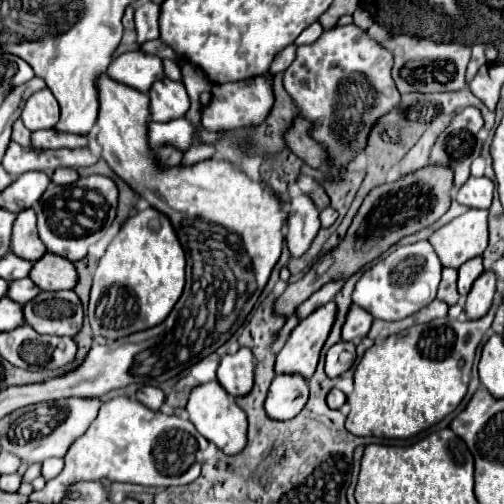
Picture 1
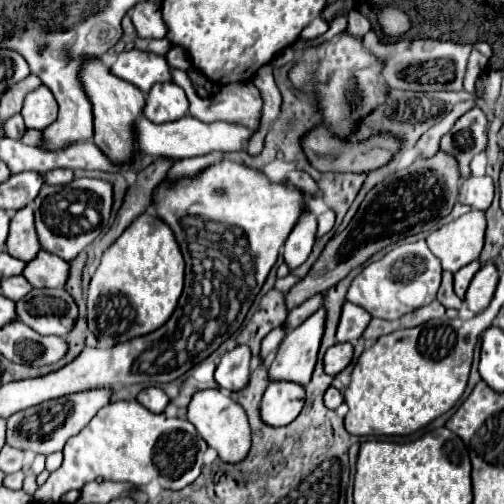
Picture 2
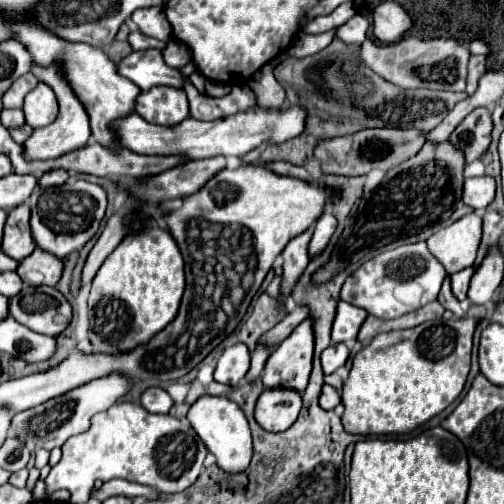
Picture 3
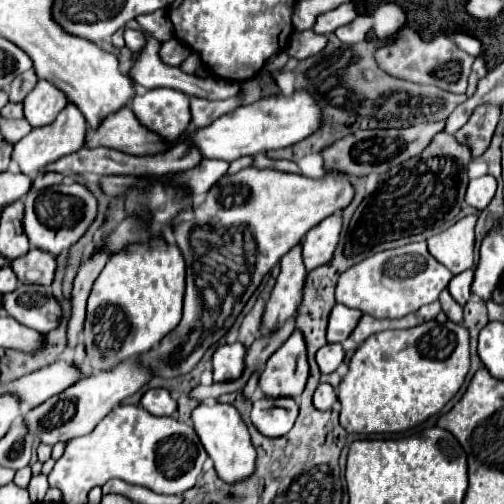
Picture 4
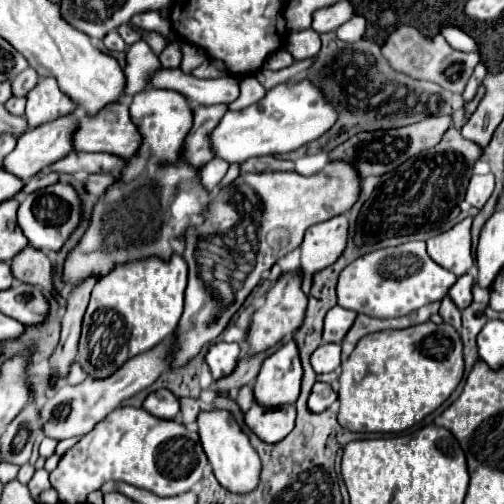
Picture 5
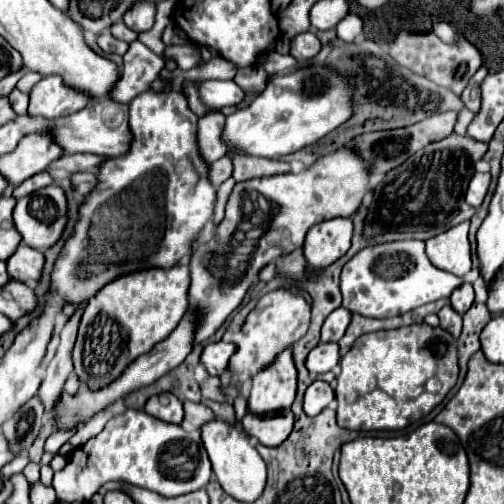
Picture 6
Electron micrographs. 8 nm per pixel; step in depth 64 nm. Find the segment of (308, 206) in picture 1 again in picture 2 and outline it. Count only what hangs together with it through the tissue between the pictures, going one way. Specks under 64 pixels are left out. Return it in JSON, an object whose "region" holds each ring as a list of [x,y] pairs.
{"region":[[[306,210],[300,224],[296,224],[296,228],[292,230],[290,238],[284,244],[282,256],[290,268],[290,274],[294,268],[302,266],[308,260],[312,246],[314,246],[314,240],[316,240],[316,216],[310,210]]]}

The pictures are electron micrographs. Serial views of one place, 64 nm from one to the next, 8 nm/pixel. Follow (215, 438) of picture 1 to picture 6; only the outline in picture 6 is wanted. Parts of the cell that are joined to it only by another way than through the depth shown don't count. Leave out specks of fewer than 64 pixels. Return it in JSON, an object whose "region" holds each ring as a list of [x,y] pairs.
{"region":[[[212,420],[202,426],[202,442],[212,462],[212,472],[216,474],[220,486],[228,496],[238,502],[254,502],[262,496],[266,488],[266,462],[258,450],[248,442],[248,434],[230,426],[222,420]]]}

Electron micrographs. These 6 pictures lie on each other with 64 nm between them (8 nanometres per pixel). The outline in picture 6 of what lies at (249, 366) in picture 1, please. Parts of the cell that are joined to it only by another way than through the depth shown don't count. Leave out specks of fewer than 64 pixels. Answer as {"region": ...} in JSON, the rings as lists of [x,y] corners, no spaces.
{"region":[[[222,340],[210,342],[204,346],[204,350],[200,354],[200,362],[204,364],[204,368],[210,376],[220,376],[220,372],[224,372],[224,368],[228,368],[228,360],[234,350],[236,350],[236,346],[232,342],[222,342]]]}

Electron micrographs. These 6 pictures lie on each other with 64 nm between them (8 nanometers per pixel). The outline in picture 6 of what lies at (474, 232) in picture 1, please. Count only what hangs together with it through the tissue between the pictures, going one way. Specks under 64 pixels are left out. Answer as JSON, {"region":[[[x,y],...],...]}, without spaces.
{"region":[[[462,222],[426,240],[426,254],[436,268],[456,276],[464,276],[470,270],[472,260],[470,260],[468,224],[470,222]]]}

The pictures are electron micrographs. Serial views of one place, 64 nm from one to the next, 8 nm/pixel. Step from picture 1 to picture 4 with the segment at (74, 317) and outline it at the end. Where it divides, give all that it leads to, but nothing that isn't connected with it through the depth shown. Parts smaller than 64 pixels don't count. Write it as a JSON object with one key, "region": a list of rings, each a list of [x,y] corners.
{"region":[[[18,284],[14,292],[2,294],[2,310],[20,324],[42,334],[58,326],[60,304],[44,286]]]}

